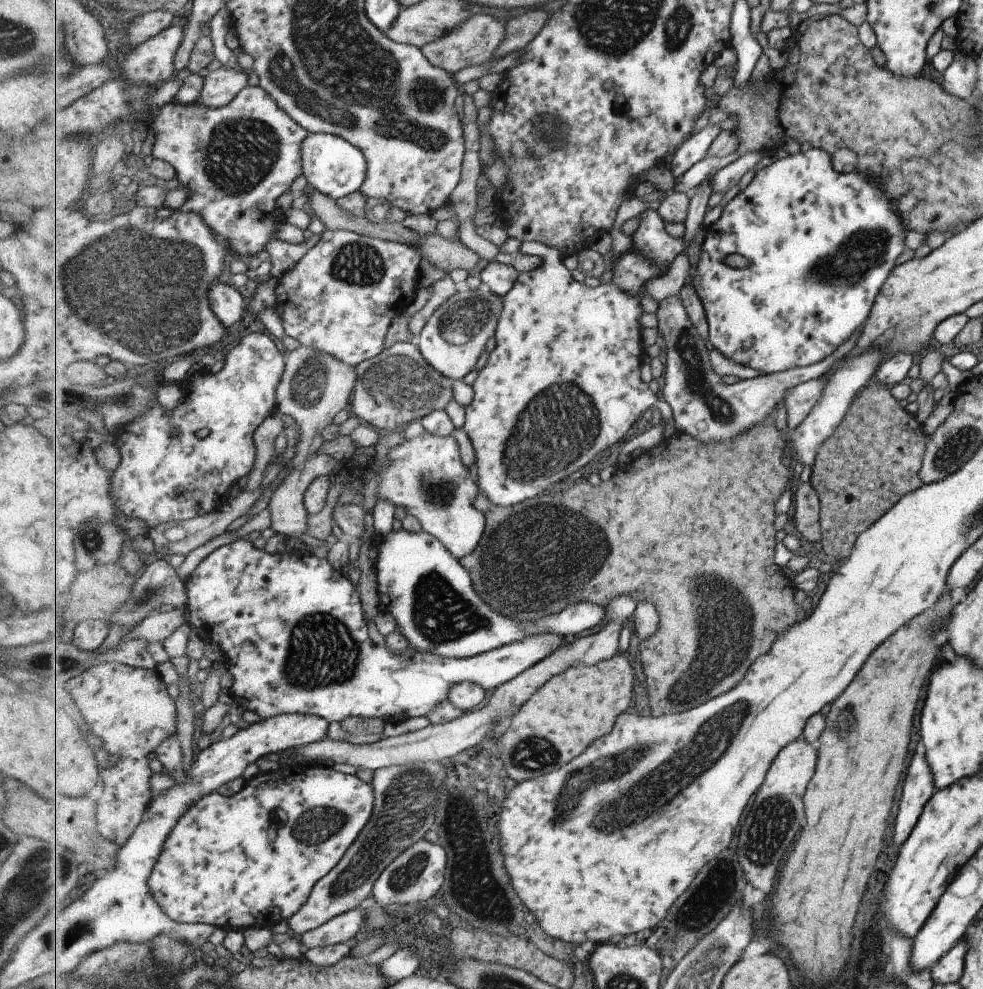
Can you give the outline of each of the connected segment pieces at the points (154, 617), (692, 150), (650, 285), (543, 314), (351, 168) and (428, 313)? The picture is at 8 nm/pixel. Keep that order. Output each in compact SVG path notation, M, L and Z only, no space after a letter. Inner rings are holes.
M172 608L169 612L158 612L148 616L142 624L138 624L122 638L125 640L145 638L152 643L162 643L187 622L186 611Z
M721 124L707 125L684 142L669 166L675 179L687 173L696 163L705 158L710 146L722 132Z
M685 253L680 254L668 274L652 278L647 282L647 294L661 302L670 296L681 294L691 273L691 268L688 256Z
M525 241L521 253L528 254L528 256L540 256L543 262L536 269L520 273L520 280L514 286L514 290L505 296L505 307L497 328L497 347L491 352L488 366L481 371L476 381L476 396L474 402L467 406L468 422L465 428L478 452L479 487L490 496L490 500L496 506L504 508L514 507L525 503L526 500L534 499L542 492L556 488L558 484L566 482L568 478L572 478L574 474L584 470L602 452L608 452L610 448L620 444L626 438L626 434L632 430L632 424L636 425L636 422L642 418L642 414L648 412L650 408L656 407L658 399L660 399L642 376L645 366L644 356L647 354L646 344L644 344L644 330L646 328L640 320L646 312L642 306L642 298L622 290L622 286L618 286L614 281L603 286L600 285L598 288L590 288L586 281L578 282L572 271L568 270L564 264L566 255L562 252L562 248L554 248L553 245L540 241Z
M312 133L305 144L305 176L309 184L330 198L345 199L347 196L362 192L368 180L368 158L361 148L349 140L333 133Z
M446 274L433 287L424 288L423 293L417 294L414 304L404 312L404 316L410 318L410 330L414 334L412 343L420 346L422 331L426 324L430 322L430 318L436 314L440 306L444 306L456 293L458 293L456 280L451 278L449 274Z

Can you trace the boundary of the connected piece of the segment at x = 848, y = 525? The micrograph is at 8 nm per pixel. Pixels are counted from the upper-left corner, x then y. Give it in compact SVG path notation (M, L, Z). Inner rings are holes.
M871 380L857 395L856 402L845 416L844 423L832 436L832 441L820 452L815 469L807 474L820 494L820 552L824 558L836 560L852 555L854 543L866 530L905 494L914 492L923 485L918 476L927 445L923 424L918 422L915 415L902 408L900 401L891 392L891 387Z

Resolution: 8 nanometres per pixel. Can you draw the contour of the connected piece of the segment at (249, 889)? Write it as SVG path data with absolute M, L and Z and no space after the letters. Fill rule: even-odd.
M300 764L289 768L257 773L247 779L243 789L234 796L223 796L219 793L211 794L203 798L196 806L193 806L174 828L172 836L168 838L168 844L160 856L154 872L150 878L152 894L156 897L158 904L164 908L164 912L176 922L182 924L211 924L224 928L245 930L253 925L276 926L282 919L292 919L298 912L309 903L313 895L314 887L321 882L322 878L329 875L342 862L350 848L354 846L365 828L373 819L376 807L377 793L373 783L364 782L358 776L343 774L336 768L330 766L316 766L314 764Z

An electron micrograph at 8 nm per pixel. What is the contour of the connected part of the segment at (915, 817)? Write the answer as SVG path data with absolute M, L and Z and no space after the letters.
M914 756L908 766L906 780L902 784L902 796L896 822L894 822L894 846L900 846L909 836L914 826L918 824L920 815L930 797L935 793L934 776L926 756Z

